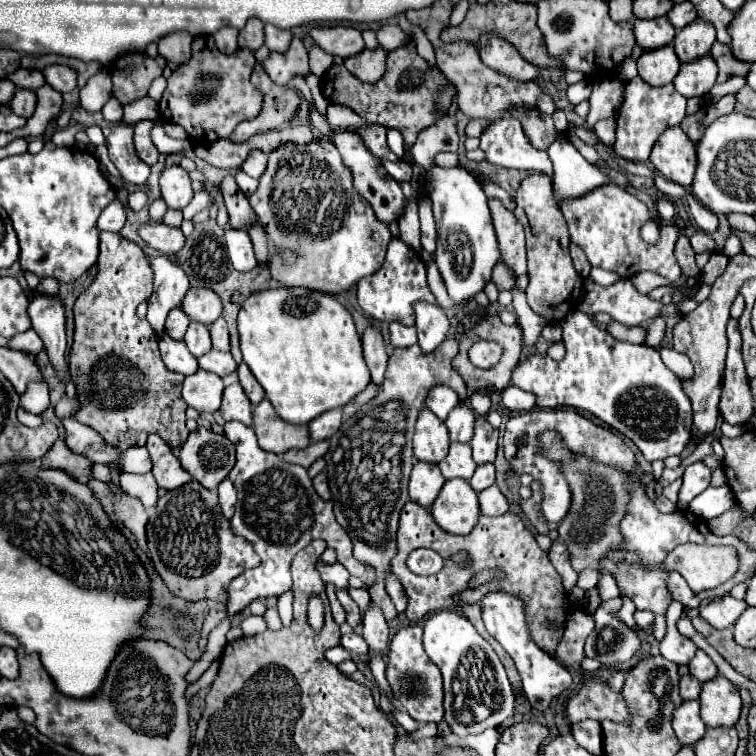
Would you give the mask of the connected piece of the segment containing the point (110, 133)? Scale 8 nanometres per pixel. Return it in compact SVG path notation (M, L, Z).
M119 122L113 126L105 126L103 134L109 150L109 160L121 172L123 180L131 186L143 186L145 180L149 178L149 166L135 158L133 126Z

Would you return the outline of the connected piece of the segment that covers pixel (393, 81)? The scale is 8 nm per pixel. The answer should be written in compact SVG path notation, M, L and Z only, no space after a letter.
M409 42L387 54L387 70L375 84L365 84L347 72L345 66L331 66L321 78L323 96L333 104L343 104L363 116L369 124L381 124L387 128L397 128L403 134L405 144L413 144L417 132L431 126L441 114L441 90L447 84L447 78L431 68L415 50L415 44Z

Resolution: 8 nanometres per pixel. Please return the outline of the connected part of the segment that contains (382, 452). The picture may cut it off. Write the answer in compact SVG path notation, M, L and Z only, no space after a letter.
M447 338L435 352L429 354L423 352L417 344L409 348L393 348L383 390L373 400L363 404L357 414L343 422L337 434L333 434L331 448L325 454L337 522L349 532L353 540L353 556L377 570L379 580L373 588L369 588L369 594L373 602L381 604L387 622L397 616L397 610L391 596L385 592L383 574L389 570L389 562L395 552L399 512L409 500L407 482L413 468L413 432L417 414L425 406L427 392L437 384L447 384L453 388L461 402L469 398L465 382L451 368L451 358L455 354L455 338Z

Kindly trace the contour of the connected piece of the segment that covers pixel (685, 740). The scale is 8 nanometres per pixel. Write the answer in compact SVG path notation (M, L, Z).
M685 700L679 708L673 710L673 730L683 746L691 746L703 738L707 726L701 720L697 700Z

